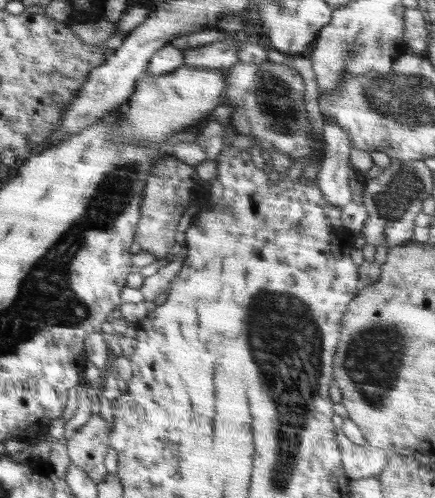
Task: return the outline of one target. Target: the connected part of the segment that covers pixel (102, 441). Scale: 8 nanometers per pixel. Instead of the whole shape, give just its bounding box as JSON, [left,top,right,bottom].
[65,415,108,482]

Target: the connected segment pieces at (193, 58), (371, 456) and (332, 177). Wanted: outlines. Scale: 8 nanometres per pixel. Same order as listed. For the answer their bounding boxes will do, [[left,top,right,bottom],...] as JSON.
[[182,42,238,69],[336,429,389,480],[316,117,353,210]]

